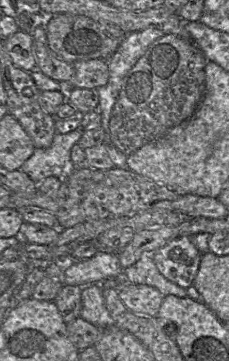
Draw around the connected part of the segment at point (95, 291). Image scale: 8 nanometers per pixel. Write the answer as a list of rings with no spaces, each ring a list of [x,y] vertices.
[[[109,278],[102,284],[91,284],[82,287],[82,308],[80,313],[80,318],[92,323],[101,330],[115,327],[114,320],[106,307],[102,293],[103,287],[117,288],[117,282],[115,278]]]

